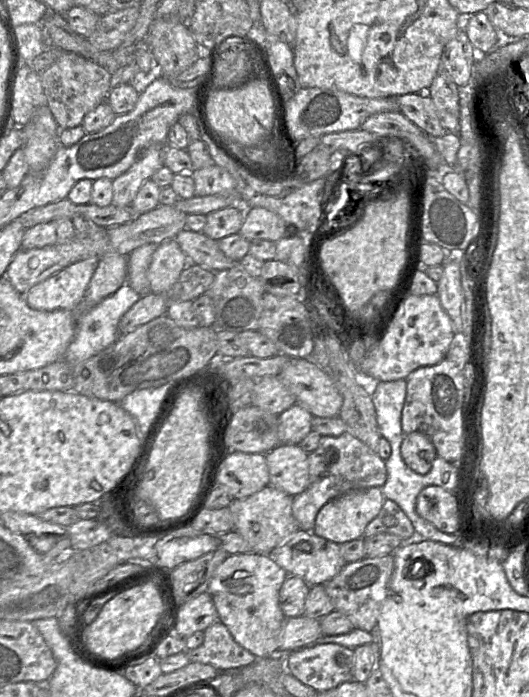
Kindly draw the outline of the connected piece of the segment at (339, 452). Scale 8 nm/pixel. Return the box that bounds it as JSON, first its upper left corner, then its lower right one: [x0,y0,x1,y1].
[292,432,387,532]

